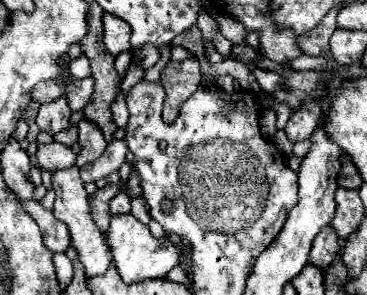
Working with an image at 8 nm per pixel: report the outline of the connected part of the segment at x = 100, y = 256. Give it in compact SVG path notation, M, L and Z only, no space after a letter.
M74 165L70 169L62 169L62 171L52 173L52 185L56 191L56 201L54 201L52 211L56 213L56 219L66 223L66 227L68 227L70 237L72 237L72 247L78 251L78 257L80 257L84 271L86 271L86 279L102 275L112 265L112 251L106 245L104 233L98 229L98 225L94 223L94 219L90 215L90 197L84 189L78 167Z

